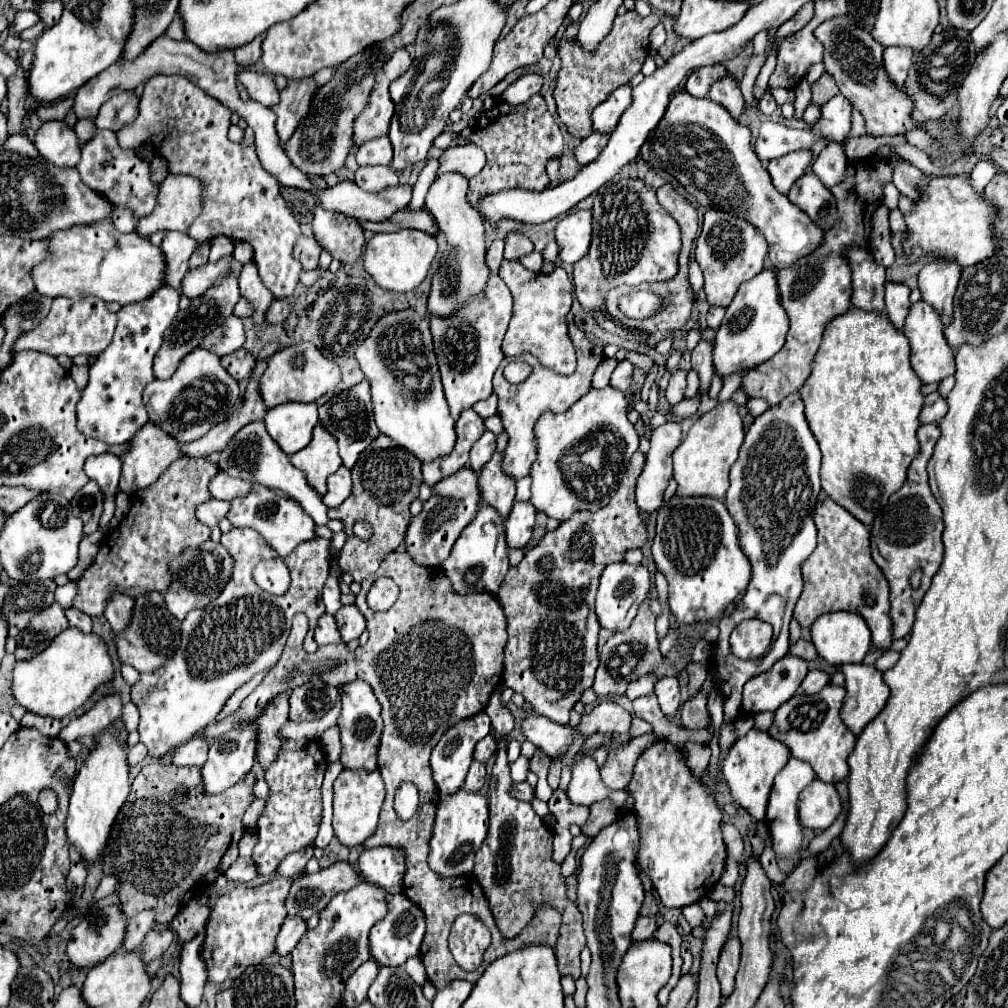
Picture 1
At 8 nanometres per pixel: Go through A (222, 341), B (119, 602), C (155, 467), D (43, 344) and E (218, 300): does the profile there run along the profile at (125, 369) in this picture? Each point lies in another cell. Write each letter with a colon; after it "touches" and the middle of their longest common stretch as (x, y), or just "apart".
A: apart
B: apart
C: touches (137, 432)
D: touches (112, 336)
E: touches (161, 343)

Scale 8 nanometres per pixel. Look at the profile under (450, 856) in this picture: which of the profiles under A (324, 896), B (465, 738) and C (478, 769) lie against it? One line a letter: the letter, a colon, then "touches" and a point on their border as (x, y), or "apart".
A: apart
B: touches (451, 793)
C: touches (470, 791)

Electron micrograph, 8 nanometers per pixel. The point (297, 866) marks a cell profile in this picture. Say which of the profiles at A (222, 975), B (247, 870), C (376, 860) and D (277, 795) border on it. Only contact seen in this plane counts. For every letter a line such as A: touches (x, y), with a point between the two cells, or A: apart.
A: touches (286, 877)
B: apart
C: apart
D: touches (291, 853)

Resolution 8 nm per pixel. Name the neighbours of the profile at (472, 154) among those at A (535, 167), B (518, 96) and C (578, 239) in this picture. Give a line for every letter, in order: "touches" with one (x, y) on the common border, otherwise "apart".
A: touches (478, 147)
B: apart
C: apart

